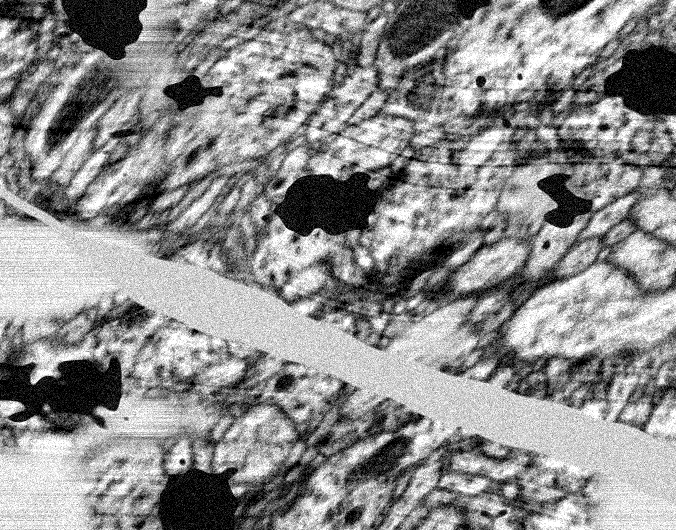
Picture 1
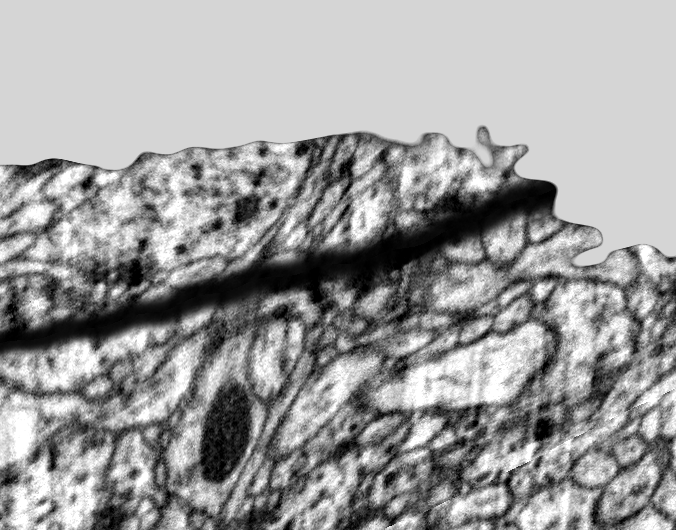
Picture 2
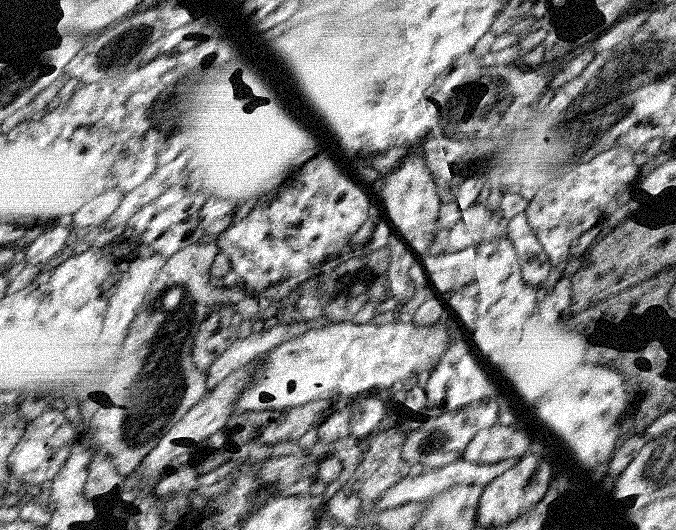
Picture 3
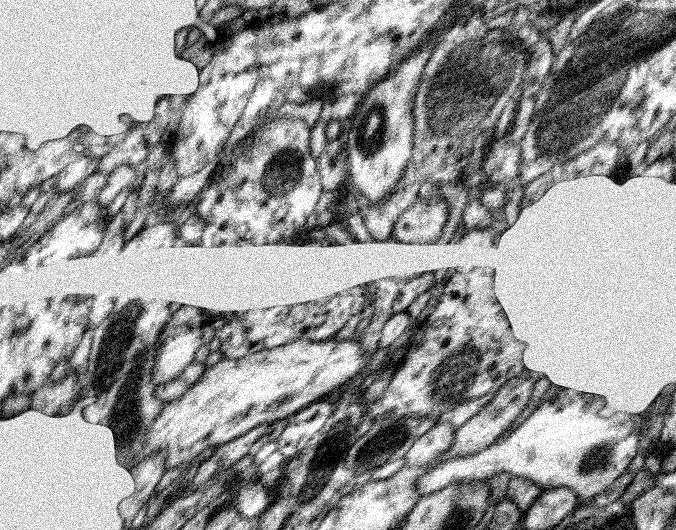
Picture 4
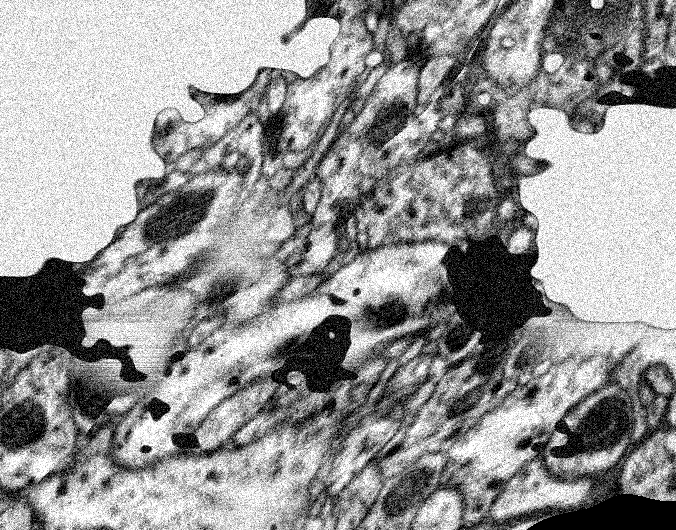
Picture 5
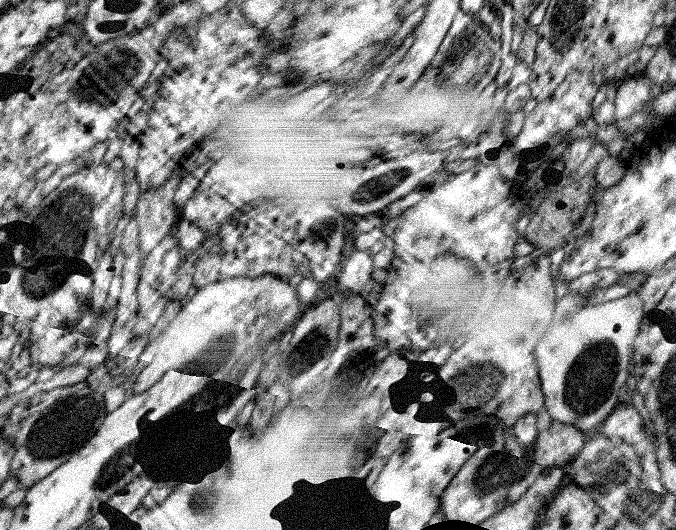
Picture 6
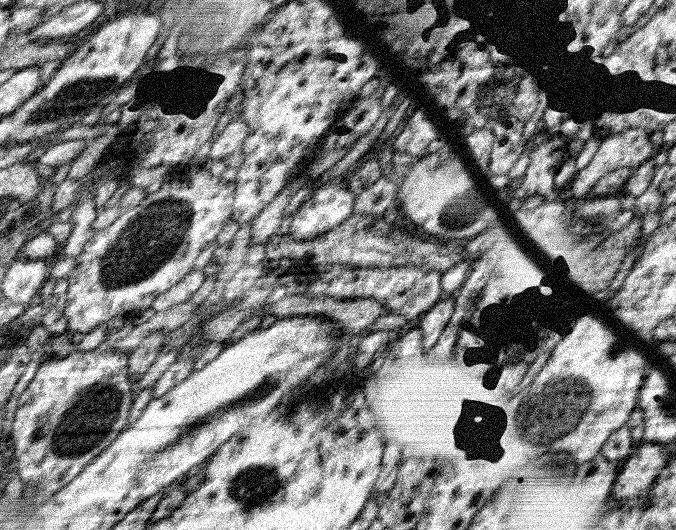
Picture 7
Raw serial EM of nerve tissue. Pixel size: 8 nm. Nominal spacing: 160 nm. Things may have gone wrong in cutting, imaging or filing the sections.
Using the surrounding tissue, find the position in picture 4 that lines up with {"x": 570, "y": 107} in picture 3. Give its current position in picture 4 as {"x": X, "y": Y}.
{"x": 564, "y": 81}

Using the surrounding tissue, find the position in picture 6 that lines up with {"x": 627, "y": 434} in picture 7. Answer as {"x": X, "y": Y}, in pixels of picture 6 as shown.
{"x": 538, "y": 417}

